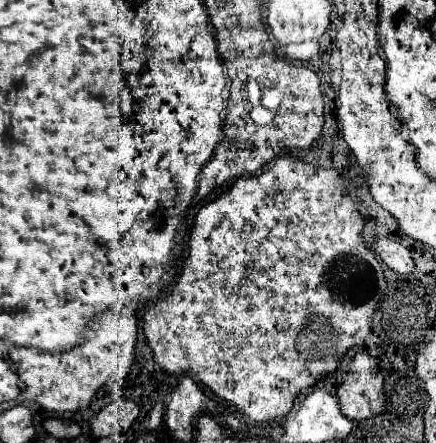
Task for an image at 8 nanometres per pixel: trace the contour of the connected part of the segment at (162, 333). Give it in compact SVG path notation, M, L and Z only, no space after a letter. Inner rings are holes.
M286 153L271 162L269 172L263 172L253 178L240 178L229 180L233 186L221 194L215 202L209 202L203 206L195 218L195 226L191 230L189 238L189 258L183 264L181 278L175 284L173 292L157 302L145 316L143 316L143 334L147 336L147 342L155 354L155 362L171 372L171 374L185 374L201 380L205 386L209 386L219 398L233 402L241 412L245 412L251 420L265 422L273 420L279 416L285 416L291 406L295 396L313 386L323 374L335 372L339 366L341 356L355 348L357 344L363 344L363 340L371 332L371 314L381 300L387 282L381 270L379 260L375 254L365 246L363 242L363 216L357 212L355 204L345 196L343 184L339 182L339 172L337 170L321 170L311 164L305 164L294 155Z

